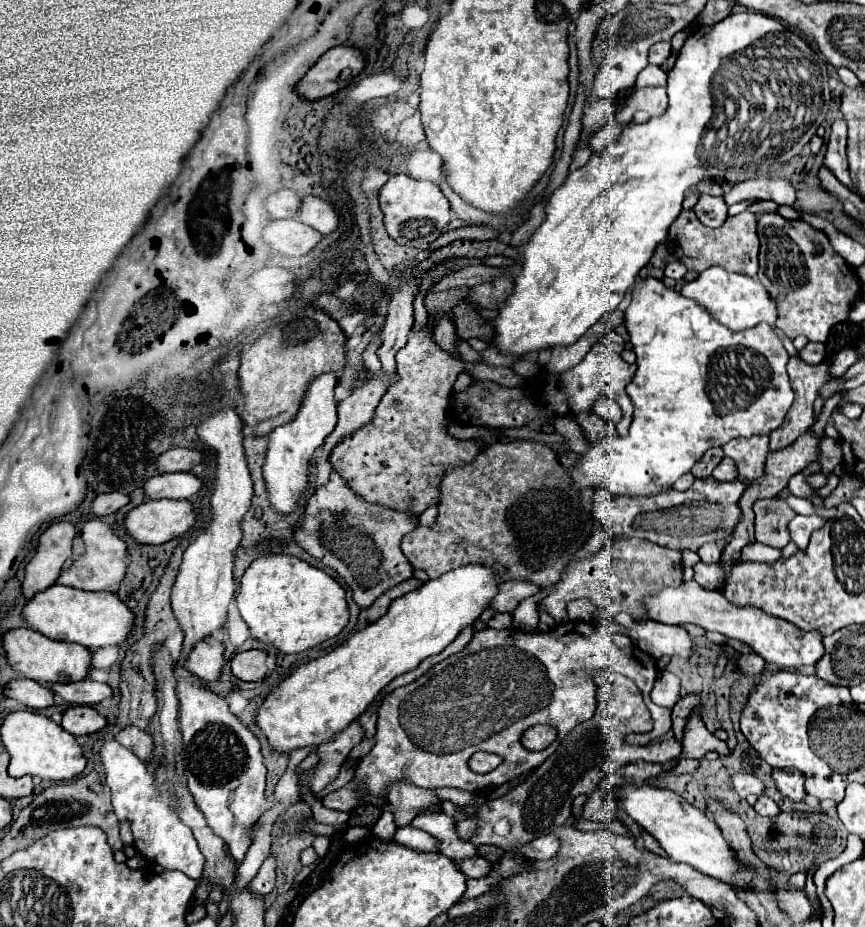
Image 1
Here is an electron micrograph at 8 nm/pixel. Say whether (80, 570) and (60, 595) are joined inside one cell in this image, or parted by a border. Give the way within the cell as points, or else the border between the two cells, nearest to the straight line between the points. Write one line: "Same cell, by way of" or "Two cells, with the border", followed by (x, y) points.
Two cells, with the border (56, 583), (61, 584), (62, 586), (71, 586), (72, 588), (79, 588), (80, 590), (85, 591), (109, 591), (114, 589)

